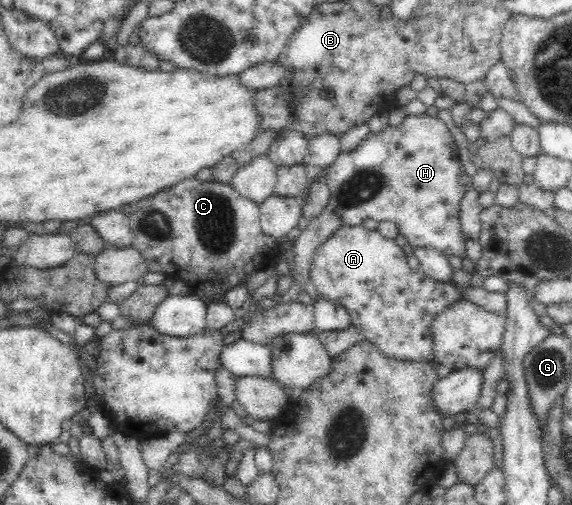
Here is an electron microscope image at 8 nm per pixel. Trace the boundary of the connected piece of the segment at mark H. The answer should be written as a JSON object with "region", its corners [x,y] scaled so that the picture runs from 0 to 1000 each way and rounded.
{"region":[[[738,226],[736,230],[722,230],[713,228],[708,238],[696,251],[685,251],[682,246],[671,253],[670,261],[664,265],[647,263],[645,269],[629,285],[629,291],[622,293],[622,297],[615,297],[615,301],[594,301],[587,311],[587,317],[572,331],[572,341],[568,347],[568,362],[573,366],[573,374],[577,374],[577,396],[573,400],[573,408],[566,412],[563,424],[551,428],[544,434],[540,446],[531,453],[526,453],[526,463],[521,471],[516,471],[512,477],[512,521],[509,523],[509,545],[512,550],[512,558],[531,564],[542,552],[544,541],[544,519],[552,499],[552,493],[580,463],[586,461],[591,451],[596,448],[619,448],[631,446],[640,432],[652,432],[654,436],[664,438],[685,438],[692,442],[696,450],[696,459],[703,467],[706,467],[713,475],[713,483],[717,487],[729,489],[755,489],[762,493],[766,499],[776,501],[780,507],[797,505],[804,511],[811,511],[815,507],[815,469],[806,453],[802,422],[804,422],[804,400],[808,392],[811,392],[811,384],[815,384],[815,376],[818,372],[825,372],[825,354],[815,343],[804,337],[804,325],[801,321],[794,321],[794,317],[801,317],[801,295],[799,285],[794,279],[794,269],[787,263],[787,257],[781,253],[780,246],[766,232],[755,234],[755,230],[747,230],[745,226]]]}

